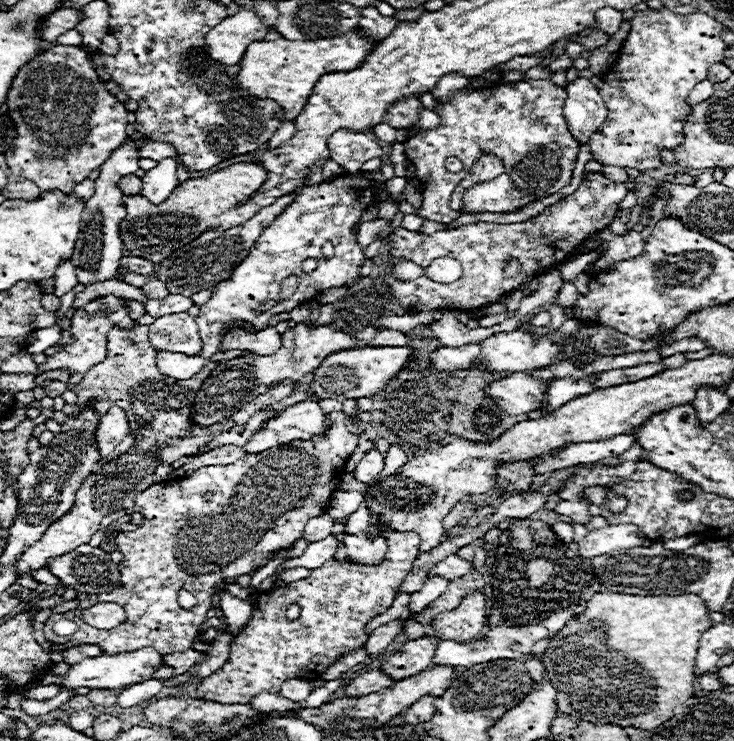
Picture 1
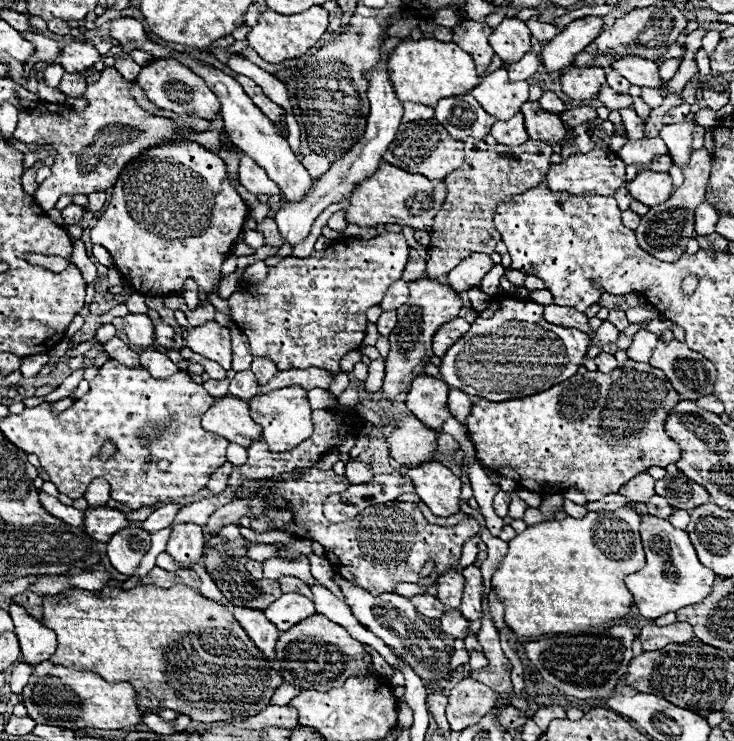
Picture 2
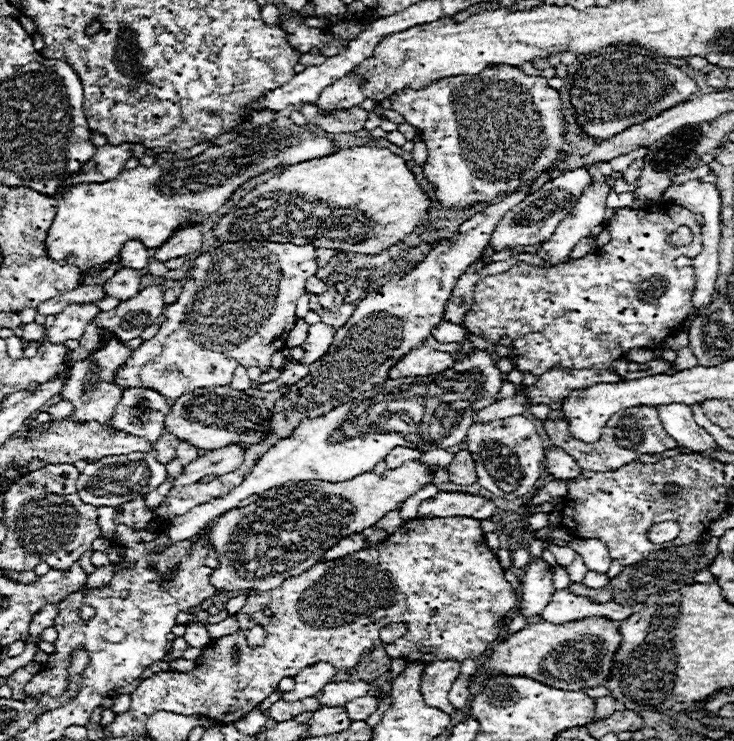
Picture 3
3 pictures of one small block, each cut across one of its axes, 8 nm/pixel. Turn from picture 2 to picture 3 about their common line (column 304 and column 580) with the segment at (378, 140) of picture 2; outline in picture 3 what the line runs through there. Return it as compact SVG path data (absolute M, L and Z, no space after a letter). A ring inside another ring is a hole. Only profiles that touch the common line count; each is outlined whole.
M592 180L592 184L582 190L574 212L570 212L570 216L566 216L566 220L562 220L562 224L556 228L554 236L550 236L550 240L542 244L538 256L554 266L566 262L576 242L588 236L594 226L600 226L604 222L604 214L608 208L606 198L610 192L612 188L606 182Z

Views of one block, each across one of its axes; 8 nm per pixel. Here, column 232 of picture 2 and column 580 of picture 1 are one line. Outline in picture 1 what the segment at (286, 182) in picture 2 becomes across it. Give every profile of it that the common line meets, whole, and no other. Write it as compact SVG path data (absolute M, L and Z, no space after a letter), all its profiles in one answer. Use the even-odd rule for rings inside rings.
M578 78L566 86L568 98L564 104L564 118L570 134L578 144L590 142L590 136L606 122L606 106L600 92L590 80Z

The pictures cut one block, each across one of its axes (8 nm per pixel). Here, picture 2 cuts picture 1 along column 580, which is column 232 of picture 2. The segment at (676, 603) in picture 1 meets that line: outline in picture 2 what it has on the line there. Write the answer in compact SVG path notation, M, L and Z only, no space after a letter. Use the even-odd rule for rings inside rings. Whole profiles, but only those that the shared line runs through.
M174 584L172 588L160 588L160 586L136 586L132 590L120 590L120 588L112 588L112 586L104 586L102 588L102 598L96 598L92 592L88 590L78 590L78 588L70 588L64 590L56 596L44 596L44 626L52 628L58 634L58 648L52 654L52 662L54 664L62 664L66 668L72 670L90 670L90 672L98 672L104 680L118 684L118 682L130 682L136 692L138 692L138 704L140 708L144 708L144 712L158 712L158 710L174 710L180 714L190 716L196 722L204 722L204 724L212 724L212 722L230 722L230 720L244 720L250 716L256 716L258 712L262 712L264 708L270 706L272 694L276 692L276 688L280 684L284 684L282 672L280 668L276 668L274 664L268 664L268 660L264 660L264 654L256 648L256 644L252 644L250 636L244 632L244 628L240 628L240 624L236 622L236 618L232 616L232 612L222 606L220 602L214 602L206 596L202 596L198 590L192 590L184 584Z

